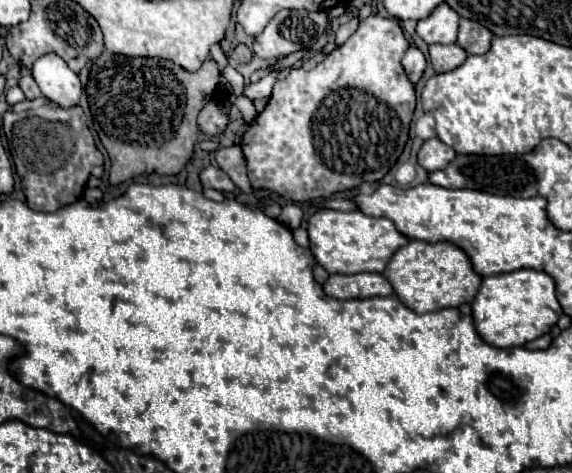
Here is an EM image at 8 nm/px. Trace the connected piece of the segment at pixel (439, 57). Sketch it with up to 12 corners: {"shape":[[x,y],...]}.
{"shape":[[431,44],[433,70],[449,72],[467,58],[457,44]]}

